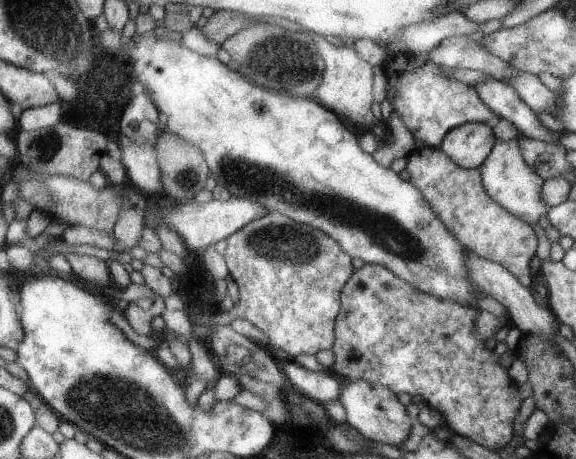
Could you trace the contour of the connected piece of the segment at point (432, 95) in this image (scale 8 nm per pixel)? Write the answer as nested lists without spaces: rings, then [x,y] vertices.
[[[427,52],[396,53],[387,57],[382,67],[387,80],[385,100],[399,116],[412,138],[421,141],[424,147],[439,149],[443,136],[455,126],[469,122],[492,124],[497,119],[479,99],[474,87],[445,78],[441,74],[445,67],[434,64]]]

